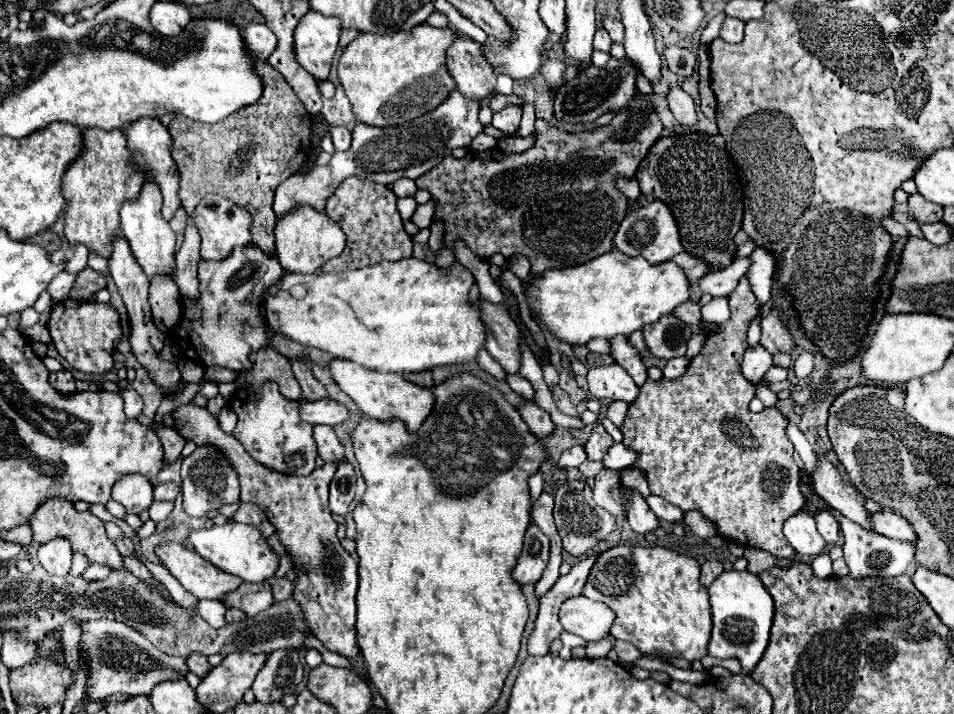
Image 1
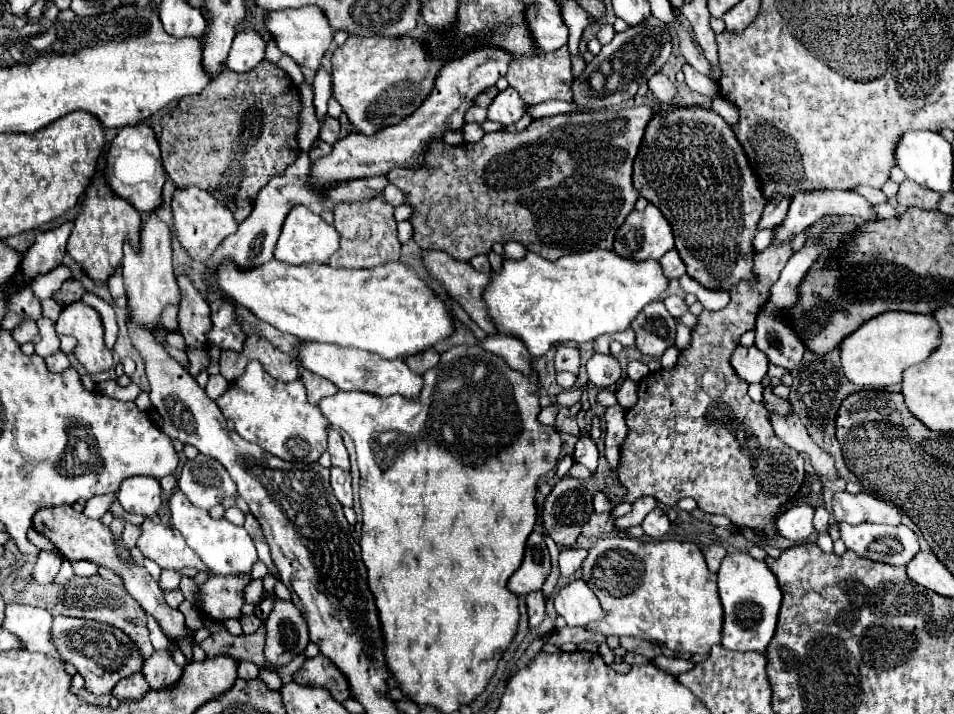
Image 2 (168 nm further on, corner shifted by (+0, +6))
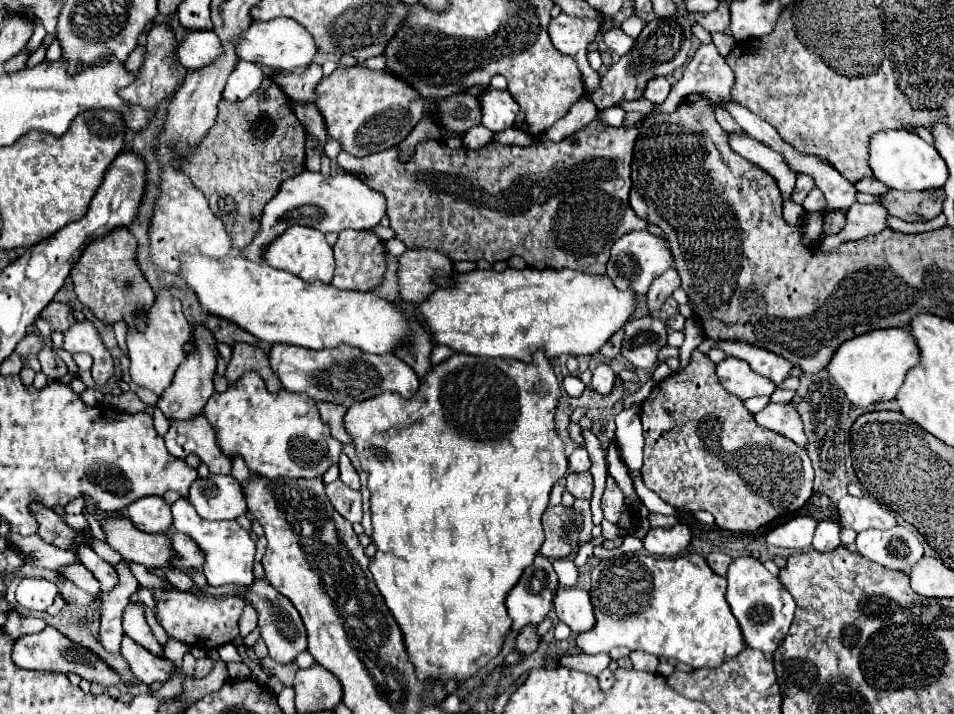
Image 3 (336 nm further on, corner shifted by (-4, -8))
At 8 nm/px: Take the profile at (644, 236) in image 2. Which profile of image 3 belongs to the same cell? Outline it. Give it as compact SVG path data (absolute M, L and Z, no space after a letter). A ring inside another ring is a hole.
M632 230L620 236L620 240L616 240L612 246L608 260L608 278L620 290L634 290L638 296L646 296L652 280L658 278L662 272L666 272L670 266L672 266L672 254L666 246L666 240L656 238L648 230Z

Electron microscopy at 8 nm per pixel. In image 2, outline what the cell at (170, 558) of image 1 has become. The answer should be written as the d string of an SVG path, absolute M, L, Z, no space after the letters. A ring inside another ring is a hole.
M146 520L142 524L142 536L138 540L138 548L144 556L154 560L160 568L176 570L176 572L184 568L194 568L196 572L212 574L208 566L204 566L200 558L196 558L196 552L188 548L182 534L170 524Z

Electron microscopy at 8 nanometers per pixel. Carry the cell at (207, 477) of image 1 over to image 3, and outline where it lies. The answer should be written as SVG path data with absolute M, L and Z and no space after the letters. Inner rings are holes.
M232 476L198 478L188 496L196 512L206 520L236 520L248 512L242 486Z

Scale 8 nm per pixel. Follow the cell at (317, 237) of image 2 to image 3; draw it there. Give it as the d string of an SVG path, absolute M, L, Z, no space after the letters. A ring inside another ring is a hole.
M288 226L286 232L282 232L282 236L278 236L276 240L272 240L272 244L268 244L262 252L262 258L266 264L270 264L272 268L278 270L286 270L296 274L298 278L306 280L306 282L332 282L334 276L334 254L332 254L332 246L326 242L324 234L316 232L316 228L308 228L308 226Z

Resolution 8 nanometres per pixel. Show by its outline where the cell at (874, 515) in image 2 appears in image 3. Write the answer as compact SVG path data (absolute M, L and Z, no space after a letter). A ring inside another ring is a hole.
M842 496L838 500L838 512L840 512L840 524L844 528L852 528L856 532L868 530L868 528L878 528L886 530L898 524L896 514L876 502L872 496Z

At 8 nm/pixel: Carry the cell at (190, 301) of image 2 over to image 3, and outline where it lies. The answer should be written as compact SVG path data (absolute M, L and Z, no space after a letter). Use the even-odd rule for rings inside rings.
M198 328L194 334L194 340L196 340L198 350L194 354L188 354L186 362L182 362L180 368L176 370L172 384L164 390L164 394L158 400L158 408L162 408L162 412L168 420L188 420L192 416L198 416L202 412L202 406L206 404L206 400L214 394L212 378L216 372L216 354L218 354L218 350L214 346L216 342L206 328Z

